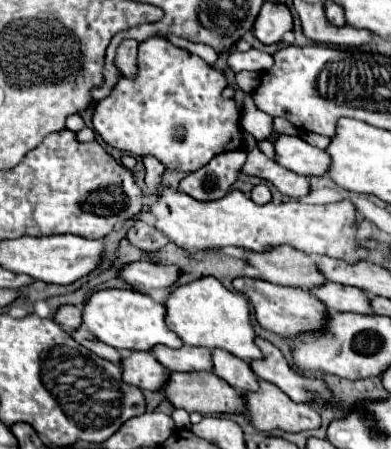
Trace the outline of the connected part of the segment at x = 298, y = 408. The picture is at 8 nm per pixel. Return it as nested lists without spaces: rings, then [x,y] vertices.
[[[260,380],[260,390],[244,392],[250,424],[260,432],[276,428],[288,432],[314,430],[320,426],[320,414],[312,404],[290,400],[276,384]]]

